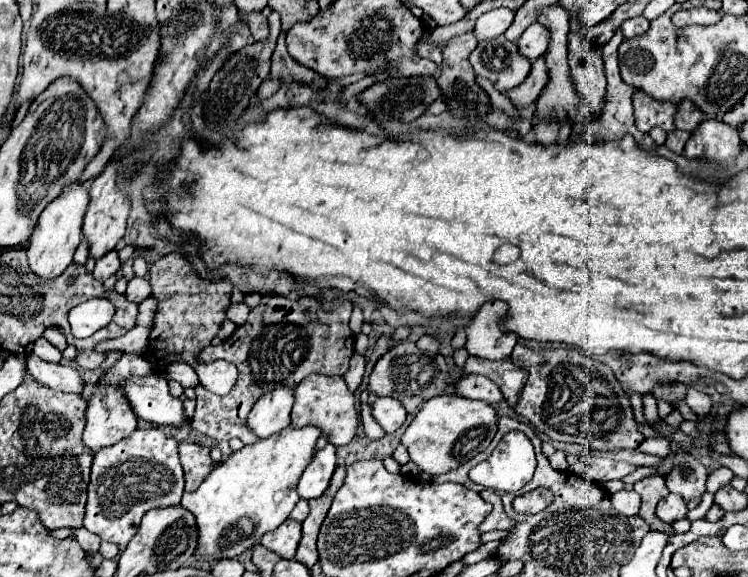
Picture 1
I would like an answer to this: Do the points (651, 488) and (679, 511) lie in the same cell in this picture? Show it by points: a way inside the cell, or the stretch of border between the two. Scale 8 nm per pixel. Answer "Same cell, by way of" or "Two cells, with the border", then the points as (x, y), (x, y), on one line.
Two cells, with the border (670, 492), (667, 496), (664, 496), (658, 502), (656, 514), (661, 521), (671, 524)

